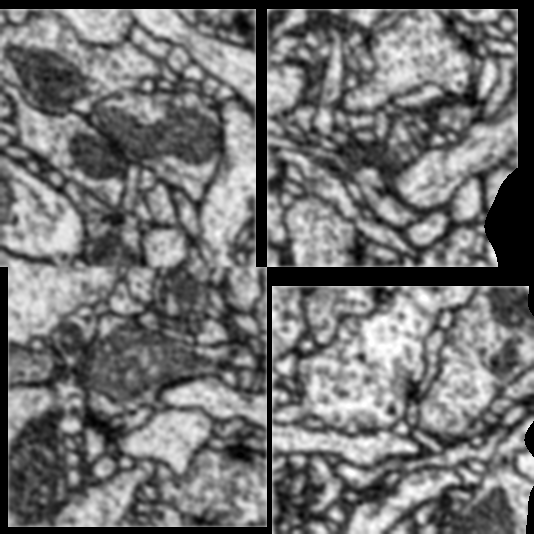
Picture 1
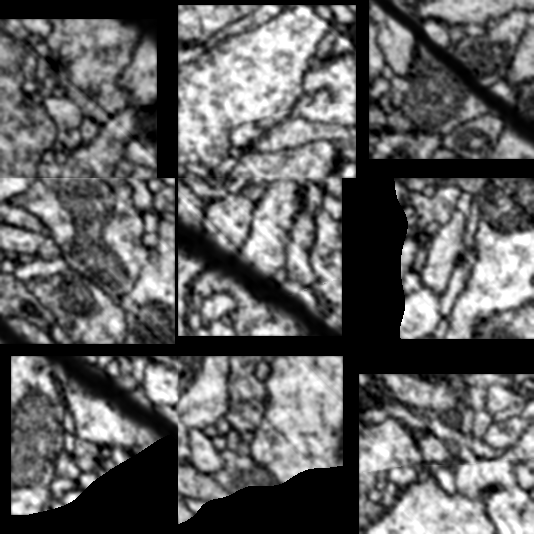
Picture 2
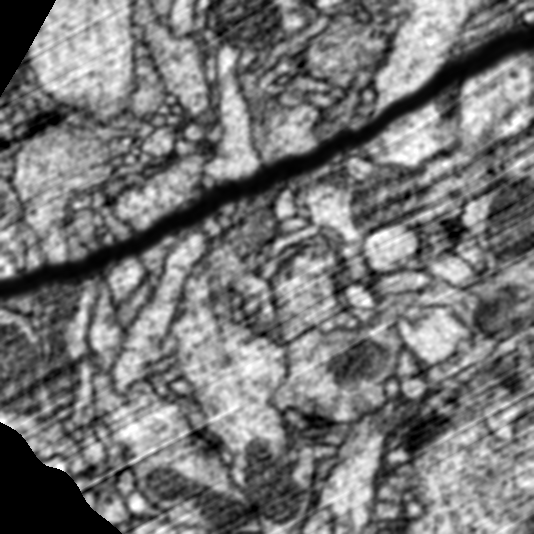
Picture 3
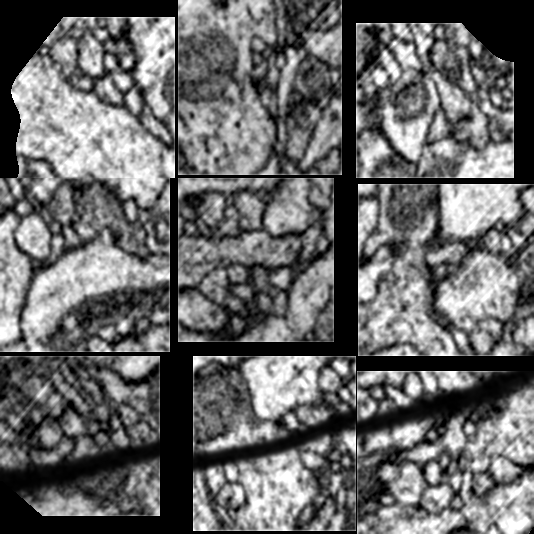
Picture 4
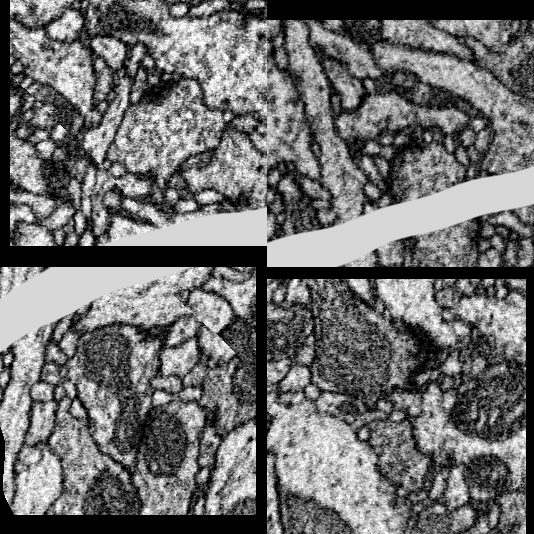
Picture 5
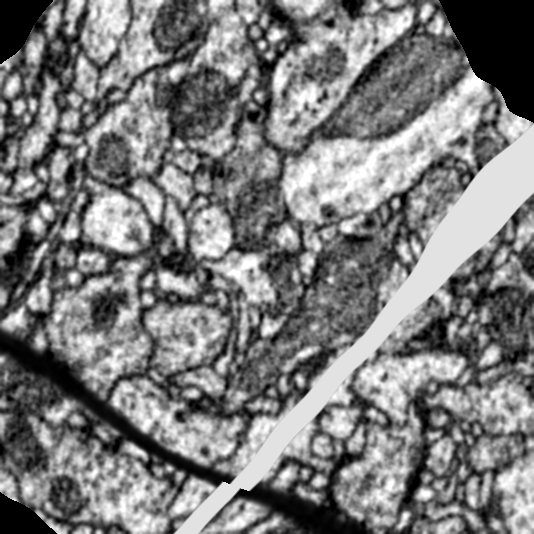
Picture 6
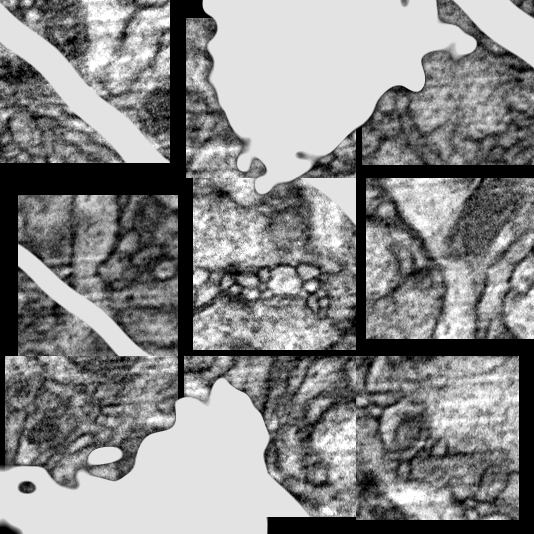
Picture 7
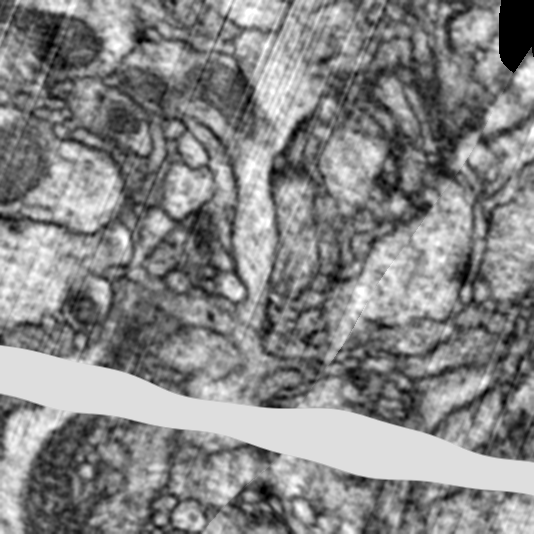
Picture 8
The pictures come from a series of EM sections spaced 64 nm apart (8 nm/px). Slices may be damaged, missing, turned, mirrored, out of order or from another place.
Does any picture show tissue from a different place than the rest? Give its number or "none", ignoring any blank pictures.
none

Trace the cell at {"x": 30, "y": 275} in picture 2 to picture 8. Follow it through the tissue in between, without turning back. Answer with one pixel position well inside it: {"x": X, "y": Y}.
{"x": 155, "y": 160}

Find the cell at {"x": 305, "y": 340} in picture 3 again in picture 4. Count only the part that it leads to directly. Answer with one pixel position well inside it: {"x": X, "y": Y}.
{"x": 485, "y": 287}

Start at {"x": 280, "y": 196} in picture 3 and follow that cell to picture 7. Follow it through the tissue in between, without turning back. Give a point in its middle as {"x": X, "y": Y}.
{"x": 113, "y": 269}

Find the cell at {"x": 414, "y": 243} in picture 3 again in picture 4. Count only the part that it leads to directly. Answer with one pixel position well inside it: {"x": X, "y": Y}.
{"x": 290, "y": 213}

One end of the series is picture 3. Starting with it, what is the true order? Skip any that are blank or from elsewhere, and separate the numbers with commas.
3, 6, 5, 1, 2, 8, 7, 4

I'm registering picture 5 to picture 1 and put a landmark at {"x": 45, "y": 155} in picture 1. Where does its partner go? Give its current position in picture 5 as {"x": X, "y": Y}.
{"x": 183, "y": 491}

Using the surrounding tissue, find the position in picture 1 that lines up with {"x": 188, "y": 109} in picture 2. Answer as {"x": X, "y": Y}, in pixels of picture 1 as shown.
{"x": 362, "y": 419}

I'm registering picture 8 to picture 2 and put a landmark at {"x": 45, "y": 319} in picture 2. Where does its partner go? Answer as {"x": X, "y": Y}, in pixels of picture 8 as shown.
{"x": 106, "y": 149}

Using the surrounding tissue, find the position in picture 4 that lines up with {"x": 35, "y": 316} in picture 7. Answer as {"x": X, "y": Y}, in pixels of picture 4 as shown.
{"x": 338, "y": 382}

